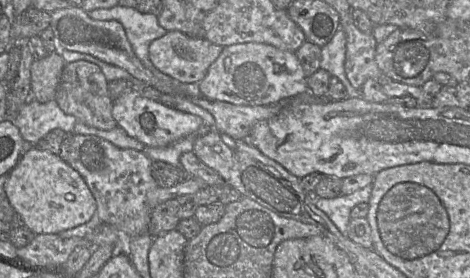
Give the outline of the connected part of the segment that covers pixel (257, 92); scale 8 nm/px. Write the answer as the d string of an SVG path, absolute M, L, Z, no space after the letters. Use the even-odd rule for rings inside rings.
M262 43L224 47L198 86L201 95L210 100L249 106L282 103L308 91L307 78L295 52Z

